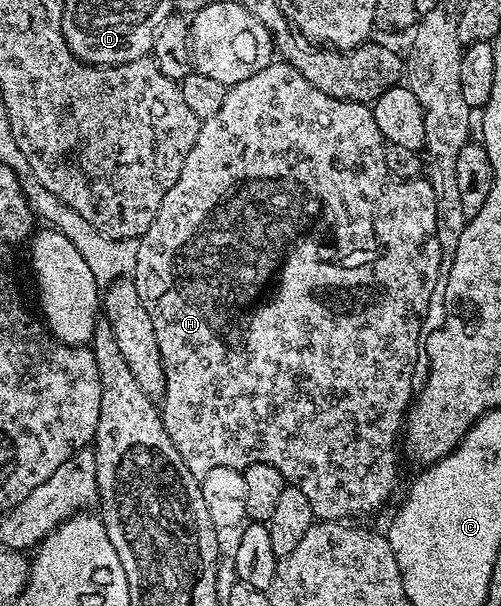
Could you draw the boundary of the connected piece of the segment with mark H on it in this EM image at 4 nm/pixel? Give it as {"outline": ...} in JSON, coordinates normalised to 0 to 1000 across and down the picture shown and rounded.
{"outline":[[[549,99],[535,104],[527,112],[519,112],[519,119],[511,119],[511,125],[495,125],[495,132],[479,132],[479,139],[457,144],[447,158],[447,172],[439,172],[439,178],[431,178],[431,186],[423,191],[401,196],[391,238],[383,238],[383,251],[375,251],[351,304],[335,310],[335,323],[327,323],[319,350],[311,350],[311,363],[303,363],[295,383],[287,383],[275,399],[277,416],[263,457],[271,469],[271,482],[279,482],[279,495],[287,495],[287,510],[295,513],[295,521],[303,521],[303,541],[311,541],[311,568],[319,568],[319,587],[331,622],[331,649],[319,658],[323,698],[343,733],[351,733],[351,746],[359,746],[367,766],[375,766],[381,779],[401,785],[423,779],[423,772],[471,772],[487,777],[513,762],[543,766],[543,772],[565,782],[577,800],[599,805],[599,812],[615,818],[615,832],[623,832],[629,856],[655,861],[715,858],[707,855],[758,840],[776,825],[778,814],[794,795],[794,749],[786,741],[792,736],[796,741],[810,678],[816,677],[830,650],[826,609],[834,604],[834,591],[838,597],[838,566],[846,558],[842,523],[858,505],[858,490],[864,488],[866,477],[872,472],[876,477],[886,434],[878,416],[878,396],[870,396],[870,317],[862,317],[862,304],[848,290],[786,294],[782,284],[774,284],[774,271],[766,271],[766,229],[758,211],[750,211],[745,180],[729,168],[697,168],[639,152],[639,145],[615,139],[615,132],[607,132],[607,125],[599,125],[599,119],[591,119],[591,112],[583,112],[571,102]]]}

